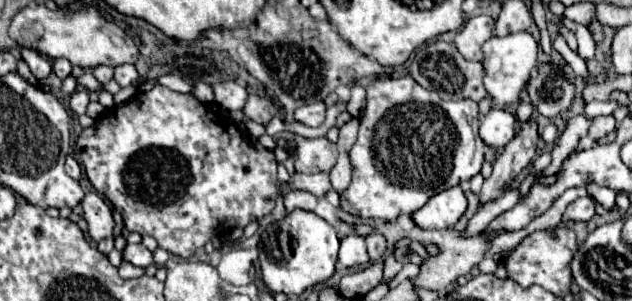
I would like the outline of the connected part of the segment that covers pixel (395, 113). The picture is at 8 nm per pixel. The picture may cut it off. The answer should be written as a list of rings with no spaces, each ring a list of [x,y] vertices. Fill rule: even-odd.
[[[410,75],[400,79],[376,79],[366,87],[366,111],[360,119],[358,139],[350,149],[352,183],[340,195],[340,207],[362,219],[396,221],[402,213],[414,213],[436,193],[460,185],[480,173],[482,139],[478,135],[478,103],[472,99],[444,101],[436,91],[420,87]]]

